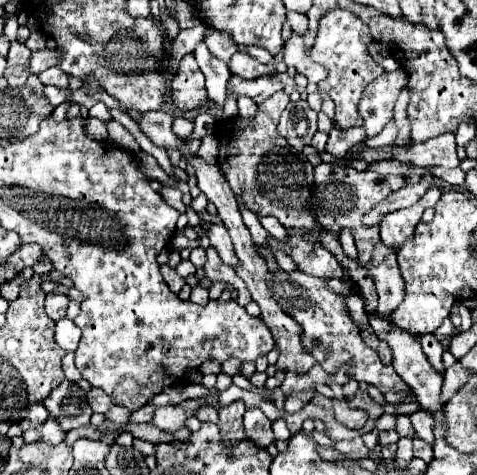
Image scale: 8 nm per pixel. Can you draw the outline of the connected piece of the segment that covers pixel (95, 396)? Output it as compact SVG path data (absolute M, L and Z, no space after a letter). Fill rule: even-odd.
M91 388L87 398L89 398L89 406L93 408L93 412L105 414L105 412L109 412L113 408L113 400L101 388Z

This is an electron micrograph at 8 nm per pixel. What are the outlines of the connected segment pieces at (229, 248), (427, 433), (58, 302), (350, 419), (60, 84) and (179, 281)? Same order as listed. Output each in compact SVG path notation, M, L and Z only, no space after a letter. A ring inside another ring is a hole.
M215 222L215 224L209 228L207 236L209 236L209 240L211 240L211 246L219 252L219 258L221 258L227 266L237 268L237 266L239 266L239 260L237 260L237 256L235 256L233 242L231 242L231 238L229 238L229 234L227 234L227 228L225 228L221 222Z
M417 410L417 412L413 412L411 416L411 422L413 422L413 428L415 428L415 432L417 432L417 436L419 438L423 438L425 442L429 442L429 444L433 444L433 416L427 412L427 410Z
M51 292L51 294L47 294L47 298L45 298L45 312L47 312L47 316L49 316L51 320L57 322L57 320L65 318L67 304L69 304L69 298L67 298L65 294L55 294L55 292Z
M335 402L335 420L351 430L361 430L367 422L367 414L365 410L359 410L359 408L349 408L347 402Z
M53 66L53 68L47 68L45 72L41 72L39 80L43 84L51 84L51 86L57 86L57 88L67 88L69 86L69 74L63 72L59 66Z
M163 264L163 266L161 266L161 274L163 274L163 278L165 278L169 290L171 290L173 294L179 294L181 286L185 284L185 280L183 280L183 278L181 278L169 264Z

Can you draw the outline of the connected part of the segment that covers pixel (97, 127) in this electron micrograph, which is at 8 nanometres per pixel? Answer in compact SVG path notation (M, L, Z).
M89 118L85 122L85 128L87 128L87 134L97 138L97 140L107 140L107 122L105 120L99 120L99 118Z

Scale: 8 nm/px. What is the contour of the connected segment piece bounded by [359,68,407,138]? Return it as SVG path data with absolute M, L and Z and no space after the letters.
M403 68L387 72L375 78L371 84L363 88L359 100L359 114L363 118L363 128L367 138L377 136L383 126L393 118L393 104L397 100L399 90L407 84L407 74Z

